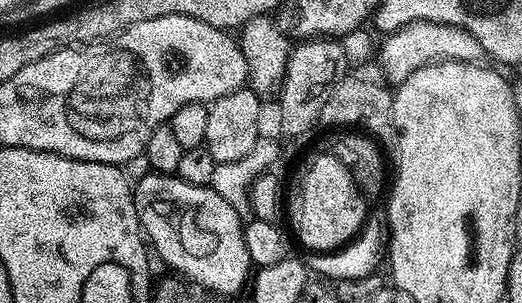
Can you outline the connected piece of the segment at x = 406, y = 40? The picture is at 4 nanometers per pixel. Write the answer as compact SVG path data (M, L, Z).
M415 20L396 32L387 33L381 40L384 41L381 44L379 41L374 60L380 63L380 72L385 76L383 79L392 86L406 82L406 78L410 78L414 70L422 70L422 66L427 64L439 64L442 60L453 60L463 64L484 64L486 60L482 46L478 38L474 38L474 34L449 24Z

